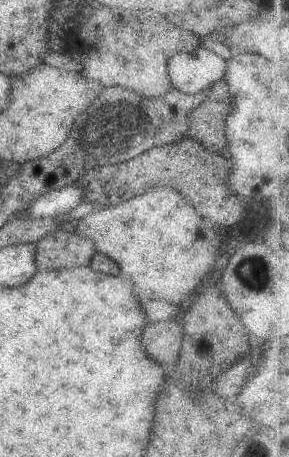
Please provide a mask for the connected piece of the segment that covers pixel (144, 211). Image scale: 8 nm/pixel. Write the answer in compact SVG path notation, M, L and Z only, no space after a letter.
M154 186L124 201L118 201L108 209L93 210L71 223L71 229L92 239L99 252L118 265L123 279L131 279L137 285L137 295L164 302L169 299L169 302L183 306L216 266L215 251L221 245L217 233L211 231L213 224L203 221L193 211L193 206L173 188Z

